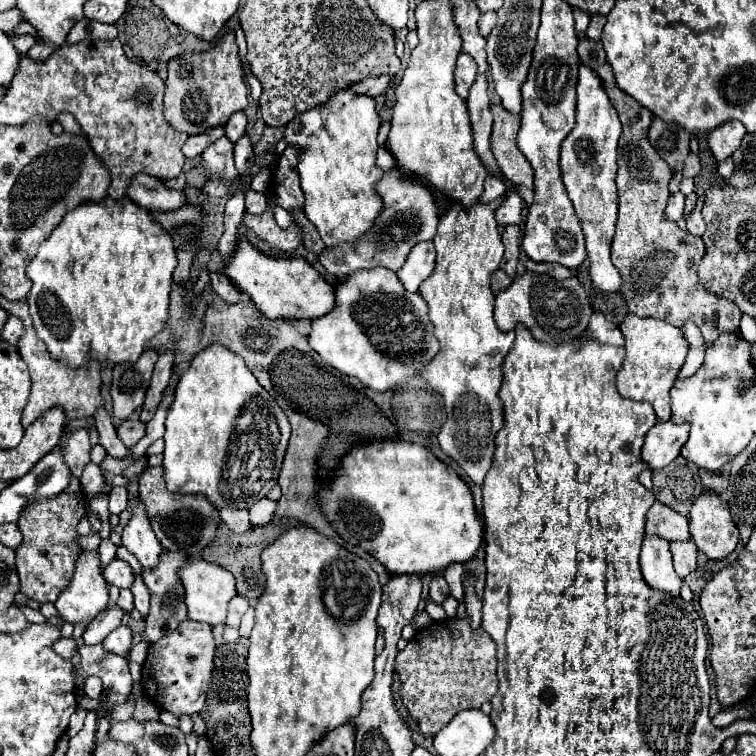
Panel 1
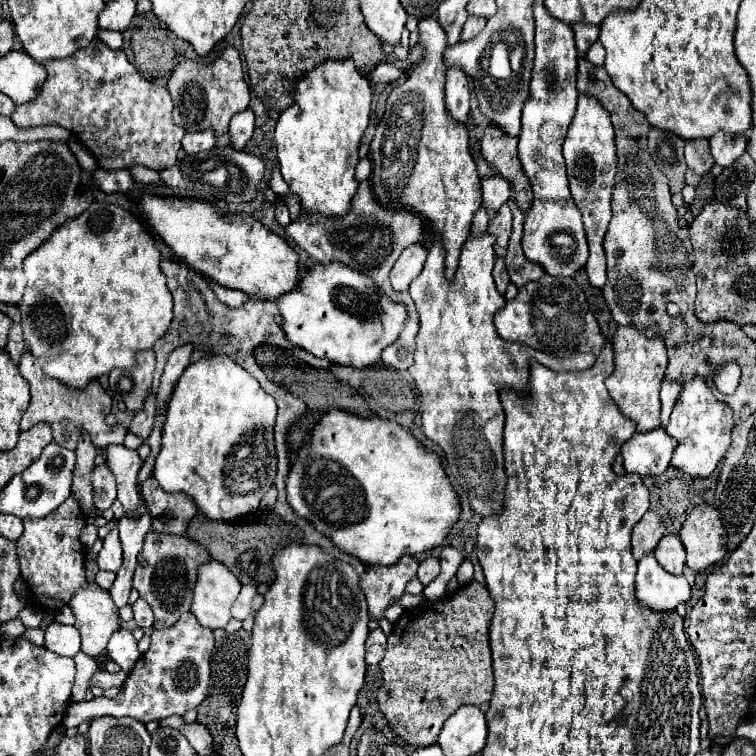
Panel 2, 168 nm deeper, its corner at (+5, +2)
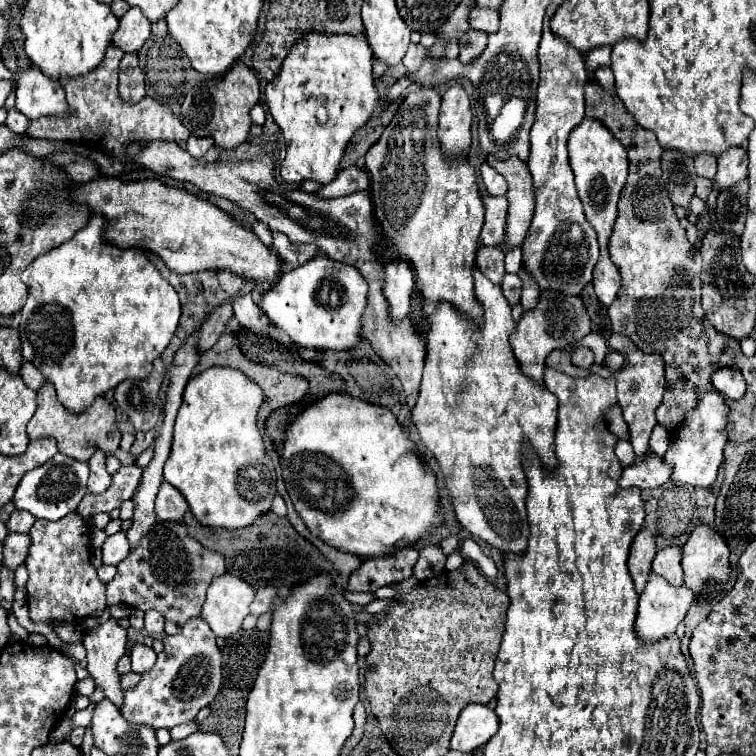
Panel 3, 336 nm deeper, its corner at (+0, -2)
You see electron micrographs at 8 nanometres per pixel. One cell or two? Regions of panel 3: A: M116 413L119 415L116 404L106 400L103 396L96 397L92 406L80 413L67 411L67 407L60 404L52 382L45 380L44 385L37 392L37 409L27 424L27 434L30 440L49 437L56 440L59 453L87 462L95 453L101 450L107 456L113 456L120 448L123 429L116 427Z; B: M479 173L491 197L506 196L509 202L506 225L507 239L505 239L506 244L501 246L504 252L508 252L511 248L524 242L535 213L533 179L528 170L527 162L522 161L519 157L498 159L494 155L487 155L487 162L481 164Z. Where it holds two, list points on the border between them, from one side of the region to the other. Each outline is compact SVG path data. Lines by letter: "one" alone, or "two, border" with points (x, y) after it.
A: one
B: two, border (487, 161), (493, 169), (503, 176), (506, 182), (506, 195)

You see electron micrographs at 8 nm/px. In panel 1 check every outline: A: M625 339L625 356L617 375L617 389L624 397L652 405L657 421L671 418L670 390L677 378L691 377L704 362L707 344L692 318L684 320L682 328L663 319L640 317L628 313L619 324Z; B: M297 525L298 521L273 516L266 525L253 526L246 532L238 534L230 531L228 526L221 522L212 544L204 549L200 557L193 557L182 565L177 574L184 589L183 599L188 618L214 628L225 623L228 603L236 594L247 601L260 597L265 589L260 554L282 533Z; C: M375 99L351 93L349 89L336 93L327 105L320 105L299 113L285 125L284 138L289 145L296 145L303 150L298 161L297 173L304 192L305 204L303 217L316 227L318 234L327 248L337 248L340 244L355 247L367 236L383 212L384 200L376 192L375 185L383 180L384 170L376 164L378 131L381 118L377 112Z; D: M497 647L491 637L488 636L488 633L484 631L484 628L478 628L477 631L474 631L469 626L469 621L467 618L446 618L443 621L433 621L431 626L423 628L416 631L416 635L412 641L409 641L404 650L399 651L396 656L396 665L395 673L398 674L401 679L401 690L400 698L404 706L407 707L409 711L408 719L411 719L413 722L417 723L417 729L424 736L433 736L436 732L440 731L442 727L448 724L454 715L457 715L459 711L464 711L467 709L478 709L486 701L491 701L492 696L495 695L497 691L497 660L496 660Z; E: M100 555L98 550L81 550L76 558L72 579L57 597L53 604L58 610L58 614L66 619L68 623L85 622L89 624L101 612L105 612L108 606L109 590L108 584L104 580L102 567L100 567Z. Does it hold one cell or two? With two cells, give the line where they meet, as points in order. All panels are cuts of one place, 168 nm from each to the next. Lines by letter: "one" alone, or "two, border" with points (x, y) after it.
A: two, border (681, 328), (681, 333), (688, 345), (689, 351), (682, 367), (677, 372), (678, 377)
B: two, border (200, 557), (225, 568), (234, 578), (234, 588), (237, 593)
C: one
D: one
E: one

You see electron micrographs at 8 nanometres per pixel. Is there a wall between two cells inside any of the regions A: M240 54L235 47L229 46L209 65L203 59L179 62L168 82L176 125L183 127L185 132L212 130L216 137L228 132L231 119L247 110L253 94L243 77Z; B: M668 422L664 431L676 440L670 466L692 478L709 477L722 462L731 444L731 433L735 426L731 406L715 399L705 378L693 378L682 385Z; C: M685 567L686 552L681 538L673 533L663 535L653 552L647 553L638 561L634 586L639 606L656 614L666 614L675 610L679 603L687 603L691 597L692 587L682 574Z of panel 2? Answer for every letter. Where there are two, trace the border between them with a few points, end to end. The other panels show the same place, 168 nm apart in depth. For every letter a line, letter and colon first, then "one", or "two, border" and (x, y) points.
A: one
B: one
C: two, border (653, 552), (654, 558), (665, 570), (672, 574), (682, 574)

